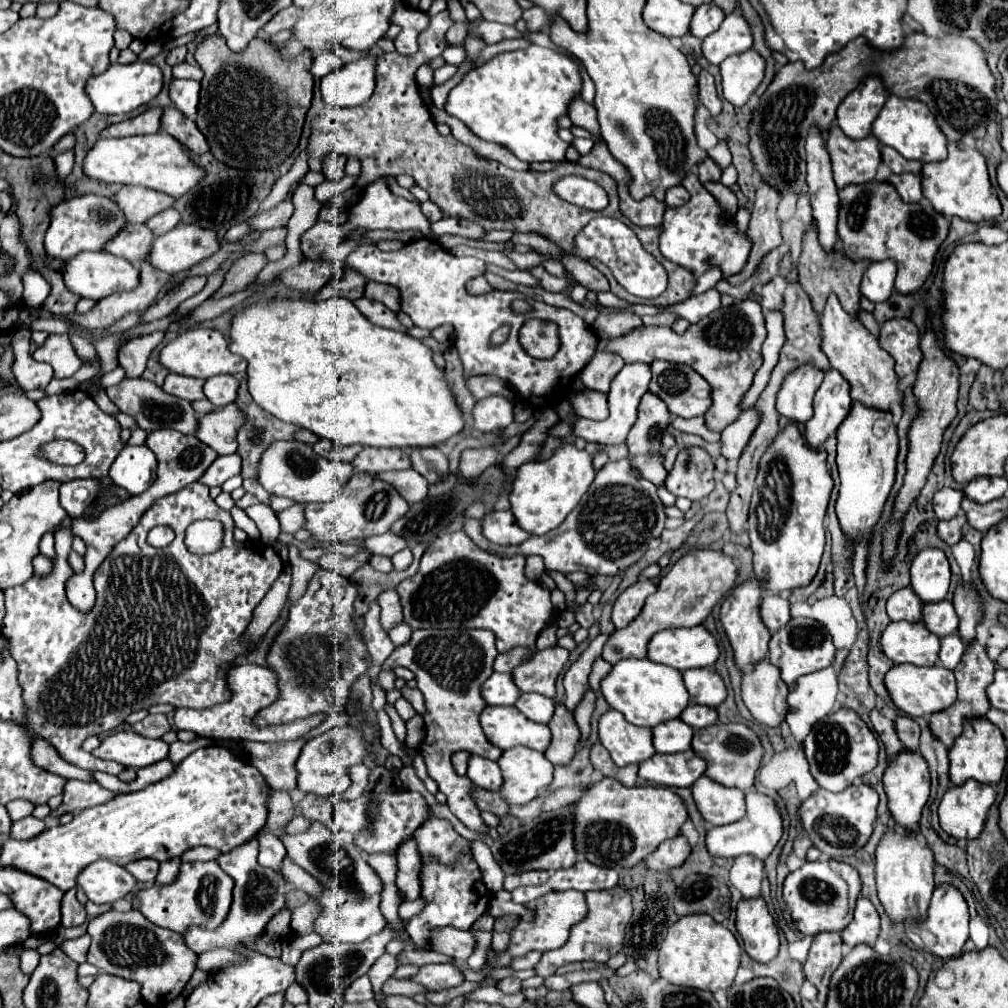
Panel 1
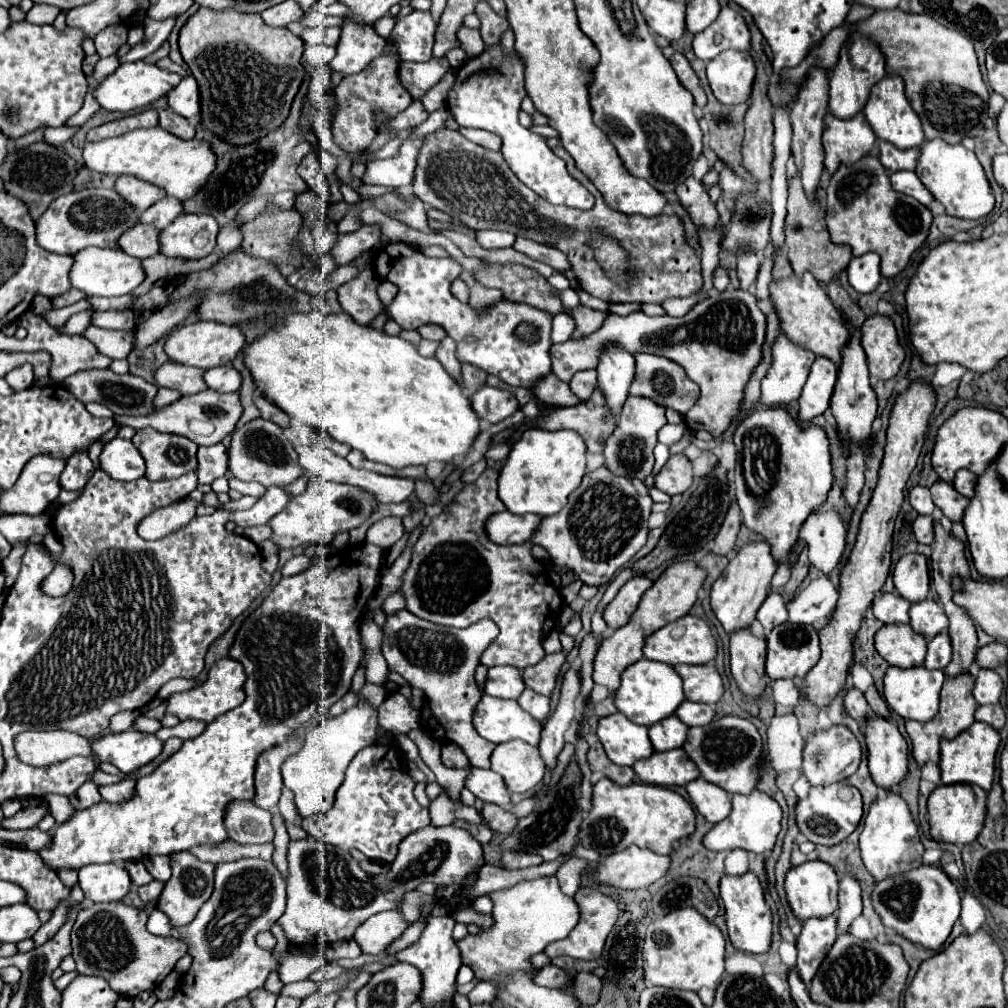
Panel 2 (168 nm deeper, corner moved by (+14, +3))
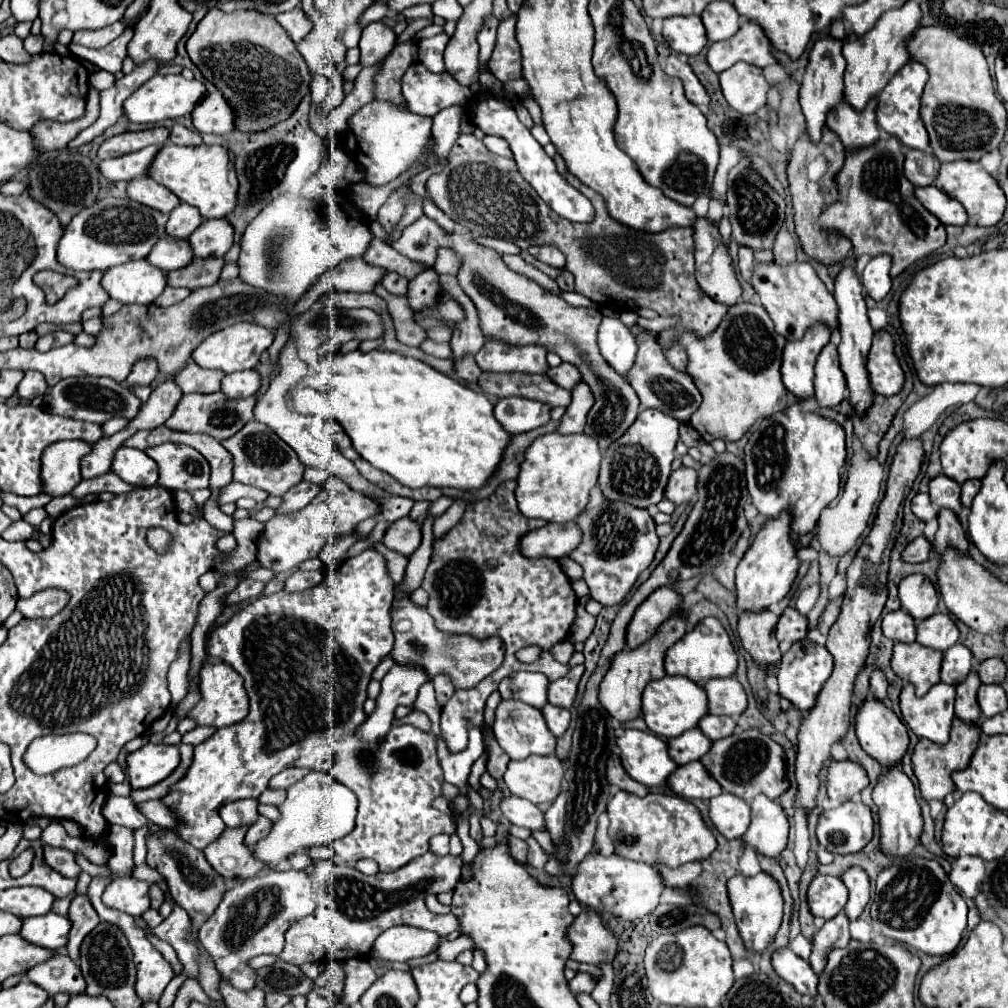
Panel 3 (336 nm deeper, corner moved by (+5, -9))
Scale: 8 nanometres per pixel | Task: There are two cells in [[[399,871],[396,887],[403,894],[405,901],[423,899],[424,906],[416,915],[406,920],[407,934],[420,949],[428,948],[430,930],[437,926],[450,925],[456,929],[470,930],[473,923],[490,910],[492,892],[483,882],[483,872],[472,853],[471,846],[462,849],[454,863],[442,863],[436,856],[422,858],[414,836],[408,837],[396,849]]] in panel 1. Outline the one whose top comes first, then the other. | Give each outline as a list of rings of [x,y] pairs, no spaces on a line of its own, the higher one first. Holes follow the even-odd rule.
[[[415,837],[405,839],[395,852],[399,868],[396,887],[405,897],[405,901],[416,901],[420,899],[419,871],[423,858]]]
[[[471,846],[462,849],[454,863],[442,863],[436,856],[427,856],[420,863],[420,899],[424,906],[416,915],[406,920],[407,934],[420,949],[428,948],[430,930],[437,926],[450,925],[456,929],[470,930],[473,923],[490,910],[492,892],[483,882],[483,872],[472,853]]]

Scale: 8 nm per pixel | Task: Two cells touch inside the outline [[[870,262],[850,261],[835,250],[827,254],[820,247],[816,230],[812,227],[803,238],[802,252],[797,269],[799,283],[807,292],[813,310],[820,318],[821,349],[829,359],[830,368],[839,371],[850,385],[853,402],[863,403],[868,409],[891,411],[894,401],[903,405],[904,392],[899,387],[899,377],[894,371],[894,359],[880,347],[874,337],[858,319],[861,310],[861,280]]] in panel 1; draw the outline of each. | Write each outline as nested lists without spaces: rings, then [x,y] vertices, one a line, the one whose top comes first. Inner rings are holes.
[[[813,227],[805,233],[802,252],[797,264],[799,271],[798,282],[805,292],[807,292],[807,295],[809,295],[817,318],[822,317],[827,299],[832,294],[835,294],[839,298],[839,304],[841,304],[841,307],[843,307],[847,314],[858,318],[861,310],[859,302],[861,301],[861,297],[864,297],[860,290],[861,280],[869,264],[870,262],[867,260],[850,261],[846,256],[842,256],[835,250],[832,254],[827,254],[820,247],[818,235],[816,235],[816,230]]]
[[[835,294],[829,295],[820,318],[821,349],[829,359],[830,368],[839,371],[850,385],[853,402],[863,403],[868,409],[891,411],[894,401],[903,405],[904,392],[899,387],[899,377],[894,371],[894,359],[880,347],[874,337],[858,318],[847,314]]]

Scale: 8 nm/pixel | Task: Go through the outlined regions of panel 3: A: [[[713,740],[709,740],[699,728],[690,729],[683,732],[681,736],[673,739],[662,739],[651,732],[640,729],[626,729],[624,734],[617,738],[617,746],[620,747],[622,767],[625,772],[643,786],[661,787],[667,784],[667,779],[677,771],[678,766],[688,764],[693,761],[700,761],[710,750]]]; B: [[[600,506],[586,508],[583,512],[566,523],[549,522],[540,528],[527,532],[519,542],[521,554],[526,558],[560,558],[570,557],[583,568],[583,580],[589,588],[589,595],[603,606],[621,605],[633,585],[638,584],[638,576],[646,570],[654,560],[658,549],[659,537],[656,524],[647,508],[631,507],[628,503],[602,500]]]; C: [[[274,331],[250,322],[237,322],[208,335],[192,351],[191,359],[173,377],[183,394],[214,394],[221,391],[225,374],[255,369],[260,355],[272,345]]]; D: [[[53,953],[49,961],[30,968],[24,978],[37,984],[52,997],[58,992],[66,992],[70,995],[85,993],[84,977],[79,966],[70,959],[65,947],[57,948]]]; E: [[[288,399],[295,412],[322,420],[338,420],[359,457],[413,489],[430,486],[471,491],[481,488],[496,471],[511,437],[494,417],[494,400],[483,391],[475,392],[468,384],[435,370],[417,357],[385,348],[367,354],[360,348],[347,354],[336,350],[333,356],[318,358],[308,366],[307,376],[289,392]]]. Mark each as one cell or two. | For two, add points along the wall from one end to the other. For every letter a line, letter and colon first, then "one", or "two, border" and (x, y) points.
A: two, border (666, 740), (668, 755), (677, 766)
B: two, border (575, 520), (575, 524), (581, 532), (581, 537), (580, 542), (569, 556)
C: two, border (190, 359), (206, 369), (218, 369), (224, 374)
D: one
E: one

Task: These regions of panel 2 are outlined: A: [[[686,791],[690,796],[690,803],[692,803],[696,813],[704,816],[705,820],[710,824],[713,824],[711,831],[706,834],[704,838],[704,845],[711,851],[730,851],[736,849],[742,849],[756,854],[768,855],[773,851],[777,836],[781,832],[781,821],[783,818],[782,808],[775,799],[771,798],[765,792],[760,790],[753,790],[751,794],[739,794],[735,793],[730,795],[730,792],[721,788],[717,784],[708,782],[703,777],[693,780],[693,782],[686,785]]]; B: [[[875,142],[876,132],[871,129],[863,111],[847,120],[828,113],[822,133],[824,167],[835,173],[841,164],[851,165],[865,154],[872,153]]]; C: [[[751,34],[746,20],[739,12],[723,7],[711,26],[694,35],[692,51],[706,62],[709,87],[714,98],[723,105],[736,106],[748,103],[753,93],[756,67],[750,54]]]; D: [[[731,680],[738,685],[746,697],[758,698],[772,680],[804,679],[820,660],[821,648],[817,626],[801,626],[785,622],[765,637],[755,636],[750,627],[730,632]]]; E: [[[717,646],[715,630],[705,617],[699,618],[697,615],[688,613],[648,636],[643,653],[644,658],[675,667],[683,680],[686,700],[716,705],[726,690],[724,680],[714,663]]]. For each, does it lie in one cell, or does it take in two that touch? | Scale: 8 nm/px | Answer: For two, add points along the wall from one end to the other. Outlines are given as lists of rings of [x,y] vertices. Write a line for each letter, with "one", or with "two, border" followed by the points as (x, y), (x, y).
A: two, border (732, 795), (730, 811), (723, 819), (713, 825)
B: one
C: two, border (749, 51), (731, 48), (724, 49), (706, 63)
D: two, border (765, 636), (766, 654), (764, 670), (769, 682)
E: two, border (713, 663), (682, 663), (674, 666)

